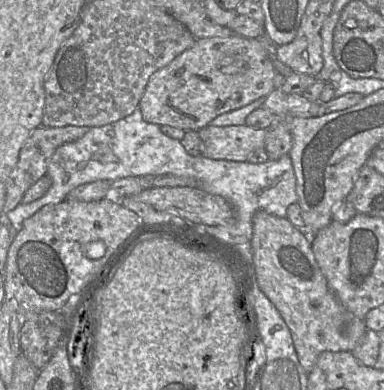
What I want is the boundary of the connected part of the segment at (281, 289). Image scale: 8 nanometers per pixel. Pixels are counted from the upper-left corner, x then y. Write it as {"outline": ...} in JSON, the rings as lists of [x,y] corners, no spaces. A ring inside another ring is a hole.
{"outline":[[[264,210],[257,211],[253,216],[253,236],[252,236],[252,256],[253,256],[253,263],[255,267],[256,279],[258,285],[262,292],[269,298],[269,300],[275,305],[275,307],[280,312],[282,318],[286,322],[287,326],[290,329],[293,344],[297,353],[298,360],[304,370],[309,374],[318,359],[318,356],[324,351],[332,351],[332,352],[352,352],[357,345],[360,343],[362,337],[365,335],[367,331],[365,320],[361,320],[356,317],[353,313],[351,313],[336,297],[334,292],[328,285],[328,282],[323,275],[316,259],[314,253],[312,251],[311,246],[311,237],[305,231],[298,229],[295,227],[288,218],[280,218],[275,215],[269,214]]]}

